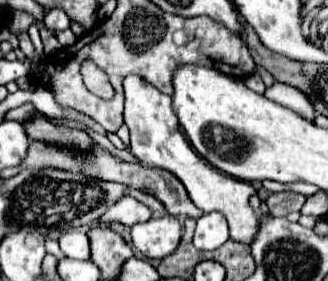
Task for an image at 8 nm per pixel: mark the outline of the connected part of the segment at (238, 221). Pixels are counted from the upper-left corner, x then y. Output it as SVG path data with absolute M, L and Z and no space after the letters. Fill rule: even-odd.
M126 76L124 80L126 92L126 108L124 108L124 122L130 128L130 152L144 164L156 166L172 172L188 190L190 200L204 212L222 212L230 226L230 238L238 242L250 244L254 240L254 232L258 232L258 216L250 208L250 196L258 194L254 186L248 182L236 180L218 172L210 166L202 156L198 156L184 134L180 132L178 116L172 110L172 98L158 92L150 82L142 80L140 76Z

